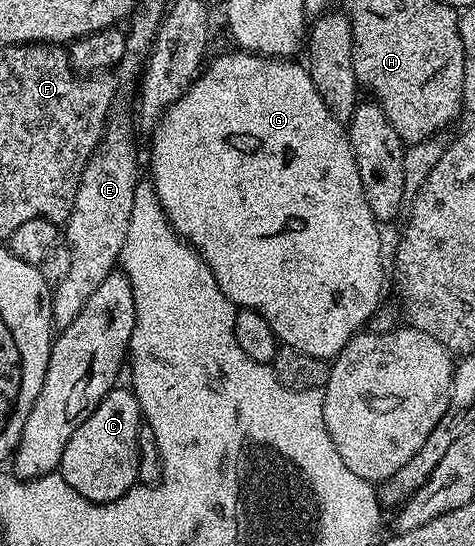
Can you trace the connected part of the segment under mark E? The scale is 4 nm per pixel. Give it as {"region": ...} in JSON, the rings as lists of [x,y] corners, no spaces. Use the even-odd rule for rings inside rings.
{"region":[[[113,113],[99,146],[82,172],[74,208],[62,230],[63,241],[68,241],[68,271],[51,291],[52,325],[57,331],[62,332],[74,324],[86,300],[94,296],[98,284],[117,269],[120,261],[122,244],[126,244],[126,231],[130,228],[130,212],[134,212],[134,188],[138,181],[131,126],[134,126],[133,121],[130,118],[128,121],[126,115]]]}

